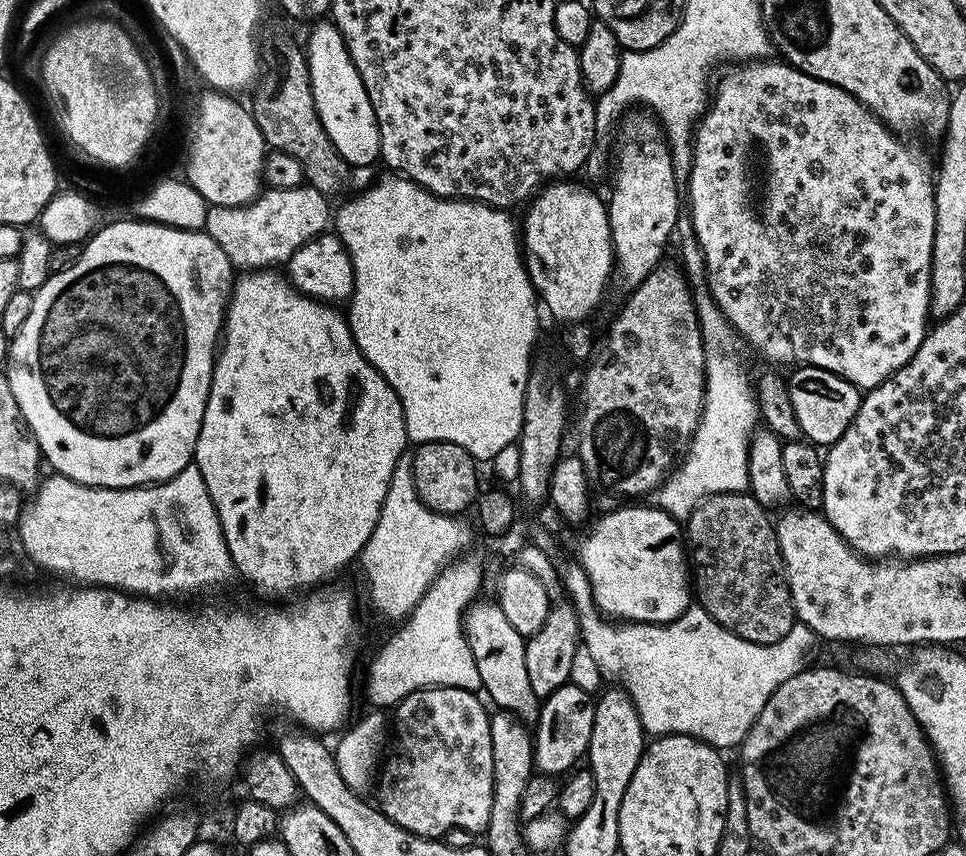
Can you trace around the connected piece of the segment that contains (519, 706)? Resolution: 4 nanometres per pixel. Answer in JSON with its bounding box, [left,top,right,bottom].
[464,598,538,722]

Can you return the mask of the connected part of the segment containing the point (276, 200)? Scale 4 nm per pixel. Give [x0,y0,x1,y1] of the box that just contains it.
[203,186,330,270]

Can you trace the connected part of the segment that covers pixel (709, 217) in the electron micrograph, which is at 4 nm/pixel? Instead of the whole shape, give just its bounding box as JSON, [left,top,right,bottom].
[686,58,938,390]

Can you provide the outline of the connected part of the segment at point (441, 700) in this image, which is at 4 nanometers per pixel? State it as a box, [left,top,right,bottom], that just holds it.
[378,685,494,838]

